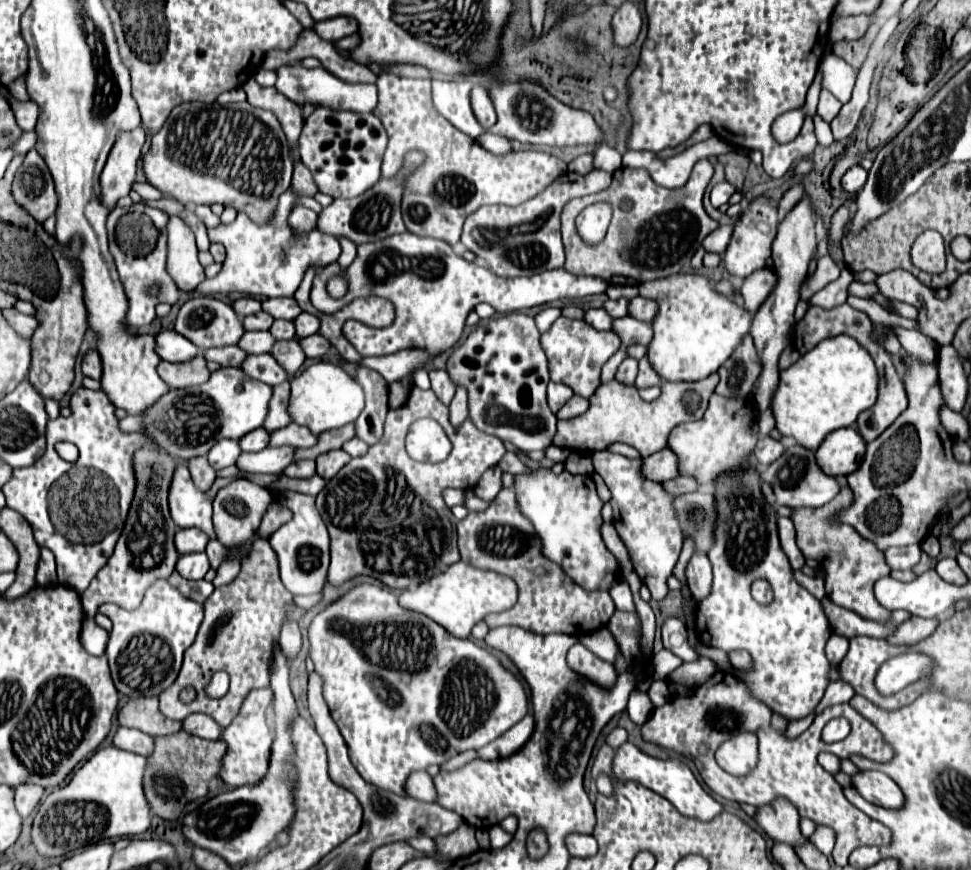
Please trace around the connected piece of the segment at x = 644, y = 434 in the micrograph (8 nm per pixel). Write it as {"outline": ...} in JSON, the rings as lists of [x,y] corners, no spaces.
{"outline":[[[718,373],[708,375],[702,381],[692,383],[670,383],[666,381],[662,385],[662,397],[646,403],[640,399],[638,391],[634,387],[626,387],[618,381],[610,381],[606,385],[600,385],[596,393],[588,399],[588,411],[568,419],[558,421],[558,431],[554,435],[554,445],[564,449],[588,449],[588,451],[605,450],[612,443],[626,443],[640,451],[642,458],[648,457],[666,447],[670,431],[684,423],[684,421],[696,421],[704,415],[708,407],[708,399],[714,393],[718,385]]]}

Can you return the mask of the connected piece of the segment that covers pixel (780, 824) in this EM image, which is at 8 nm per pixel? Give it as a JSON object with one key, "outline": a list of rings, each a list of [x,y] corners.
{"outline":[[[774,799],[774,803],[766,803],[766,807],[758,807],[754,813],[754,821],[774,841],[782,841],[788,845],[804,841],[798,827],[798,819],[798,809],[788,799]]]}

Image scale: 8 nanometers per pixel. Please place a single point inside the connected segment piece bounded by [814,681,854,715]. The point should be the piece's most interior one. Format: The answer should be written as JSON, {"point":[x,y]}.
{"point":[838,692]}

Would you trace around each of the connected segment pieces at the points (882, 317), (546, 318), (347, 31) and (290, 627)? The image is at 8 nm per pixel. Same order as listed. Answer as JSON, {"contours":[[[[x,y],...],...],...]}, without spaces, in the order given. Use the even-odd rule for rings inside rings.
{"contours":[[[[848,297],[848,303],[854,307],[854,309],[860,309],[864,311],[872,323],[876,325],[888,325],[888,327],[906,327],[906,329],[916,329],[916,321],[912,319],[904,319],[904,317],[898,317],[890,311],[886,311],[884,307],[880,307],[878,303],[874,303],[872,299],[858,299],[858,297]]],[[[546,307],[546,309],[542,309],[534,319],[536,319],[538,329],[544,333],[544,331],[550,329],[550,325],[552,325],[558,317],[560,317],[560,309],[556,309],[556,307]]],[[[334,17],[334,19],[314,23],[314,31],[326,41],[338,41],[342,37],[354,35],[358,31],[358,23],[348,17]]],[[[288,620],[282,625],[282,631],[280,631],[280,643],[282,643],[282,651],[286,653],[286,657],[294,659],[294,657],[298,655],[300,645],[302,645],[302,637],[300,637],[298,623]]]]}

